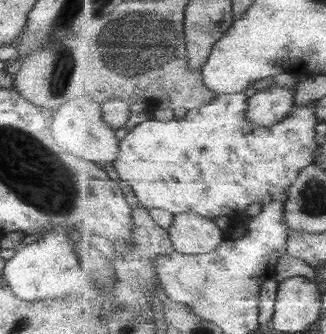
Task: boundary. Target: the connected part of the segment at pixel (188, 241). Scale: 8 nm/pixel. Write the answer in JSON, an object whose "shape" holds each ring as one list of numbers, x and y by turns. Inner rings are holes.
{"shape":[[190,212,174,215,168,231,175,250,181,254,213,252,227,237,213,219]]}

